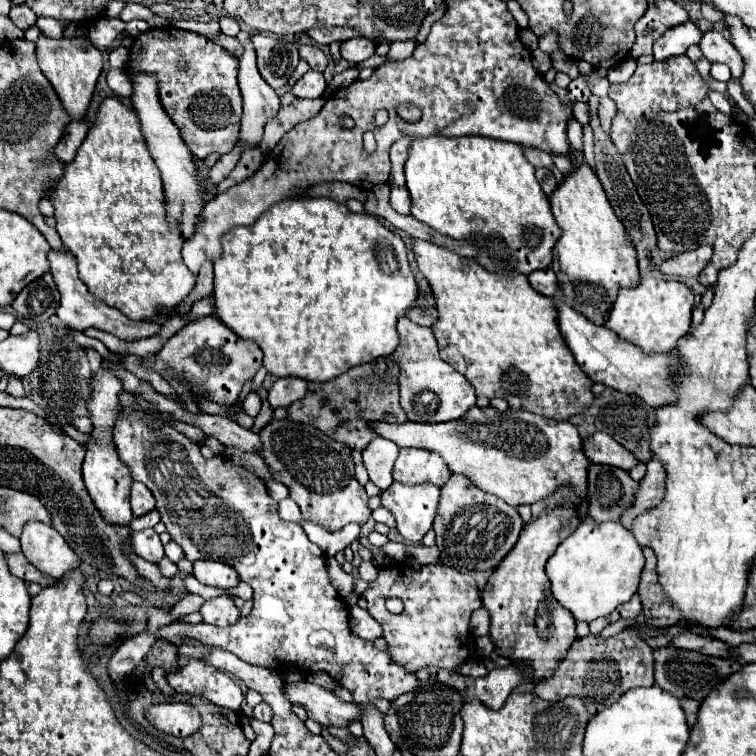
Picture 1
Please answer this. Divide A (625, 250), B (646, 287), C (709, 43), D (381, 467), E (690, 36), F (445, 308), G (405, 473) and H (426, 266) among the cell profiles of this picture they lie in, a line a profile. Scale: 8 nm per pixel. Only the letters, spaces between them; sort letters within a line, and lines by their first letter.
A
B
C
D
E
F H
G

